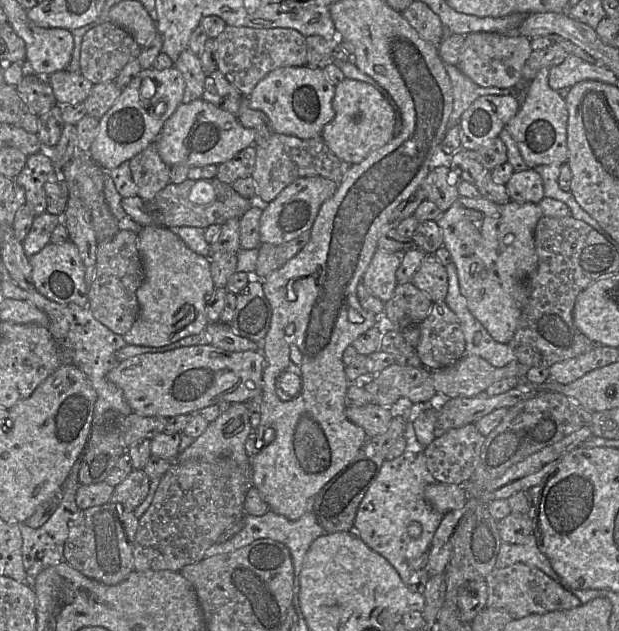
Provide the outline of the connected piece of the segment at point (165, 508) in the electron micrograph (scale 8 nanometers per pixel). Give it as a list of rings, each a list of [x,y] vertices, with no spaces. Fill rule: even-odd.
[[[218,456],[212,461],[172,462],[167,472],[161,477],[150,506],[139,518],[133,541],[134,570],[165,569],[178,572],[184,566],[204,559],[206,550],[218,542],[222,533],[243,519],[244,500],[251,486],[251,462],[249,475],[228,456]]]

